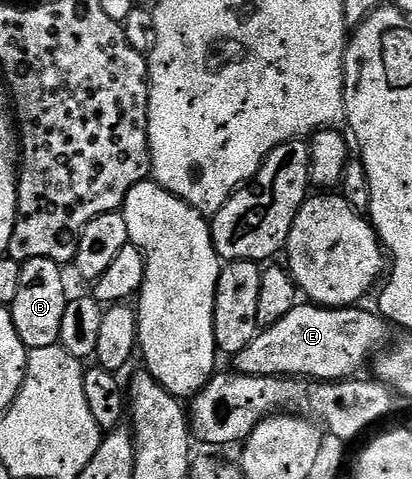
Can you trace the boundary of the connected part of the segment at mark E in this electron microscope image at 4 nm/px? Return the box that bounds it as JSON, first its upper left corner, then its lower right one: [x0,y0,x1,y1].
[233,304,388,382]

